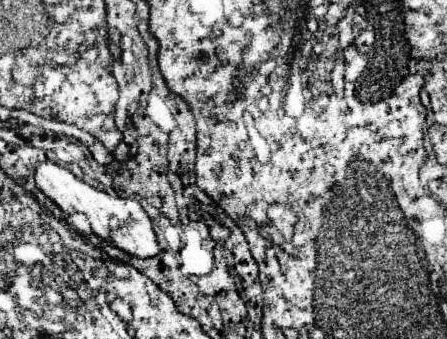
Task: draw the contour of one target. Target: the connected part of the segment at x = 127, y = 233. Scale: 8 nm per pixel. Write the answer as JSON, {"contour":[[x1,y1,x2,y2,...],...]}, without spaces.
{"contour":[[45,162,45,164,37,166,35,182,37,182,39,190,47,198,51,198,65,214,75,214,75,212,85,214,91,224,93,234,111,242,113,246,121,248,123,252,137,256,137,258,153,258,161,252,155,232,153,232,153,226,151,226,151,220,137,200,109,196,107,192,95,190,93,186,85,184,83,180,75,178,69,170,61,168,59,164,53,164,53,162]]}

